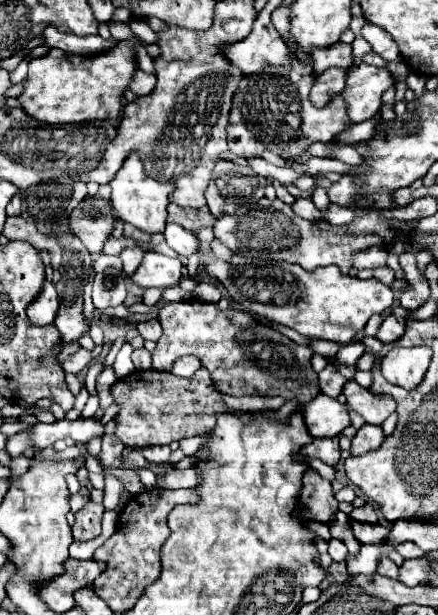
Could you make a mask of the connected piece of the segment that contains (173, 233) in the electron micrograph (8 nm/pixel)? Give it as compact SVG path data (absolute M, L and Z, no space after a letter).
M168 223L164 229L164 237L166 243L180 255L190 255L198 249L198 239L194 233L186 231L184 227L176 225L176 223Z

